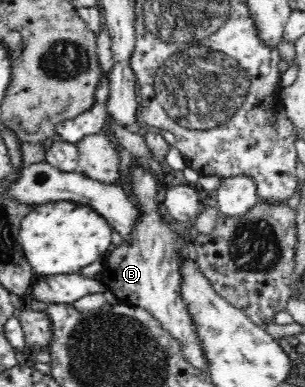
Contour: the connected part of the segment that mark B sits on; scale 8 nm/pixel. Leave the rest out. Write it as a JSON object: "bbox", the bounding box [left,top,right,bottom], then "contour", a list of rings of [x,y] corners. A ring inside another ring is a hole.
{"bbox":[100,160,207,369],"contour":[[[128,160],[126,166],[127,177],[131,178],[132,191],[138,200],[138,209],[142,212],[142,219],[134,226],[133,242],[126,246],[117,247],[110,252],[109,256],[103,260],[103,266],[100,273],[100,281],[106,288],[115,296],[118,304],[133,306],[135,308],[145,309],[151,317],[155,317],[155,321],[159,322],[159,327],[163,327],[167,333],[171,334],[171,337],[179,343],[179,351],[183,355],[183,359],[198,369],[207,368],[207,359],[203,355],[203,349],[201,349],[201,341],[197,338],[195,333],[195,325],[191,321],[189,311],[185,306],[185,301],[179,295],[179,286],[181,286],[181,273],[179,273],[179,266],[181,263],[177,261],[177,254],[179,250],[183,250],[181,238],[175,233],[163,220],[157,211],[157,200],[155,200],[155,194],[157,194],[157,181],[155,176],[150,173],[145,173],[145,169],[138,164],[138,161]]]}

